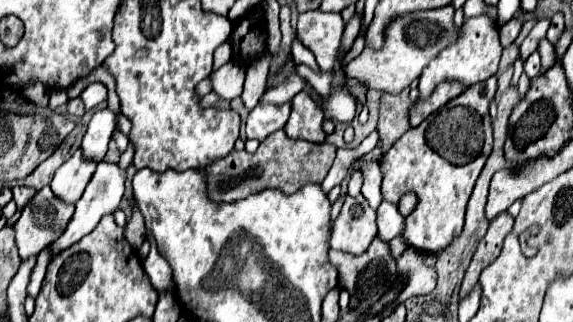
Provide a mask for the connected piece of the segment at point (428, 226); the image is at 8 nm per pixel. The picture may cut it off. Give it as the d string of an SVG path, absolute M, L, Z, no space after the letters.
M492 76L486 82L470 86L460 98L450 102L458 106L448 104L440 108L418 128L410 128L382 156L382 198L398 202L408 190L418 194L418 206L404 220L406 228L402 230L402 238L408 246L424 252L446 250L450 240L460 232L460 226L464 226L464 208L472 194L472 184L476 184L480 168L484 168L484 160L488 152L492 152L488 104L496 94L496 84L496 76Z

